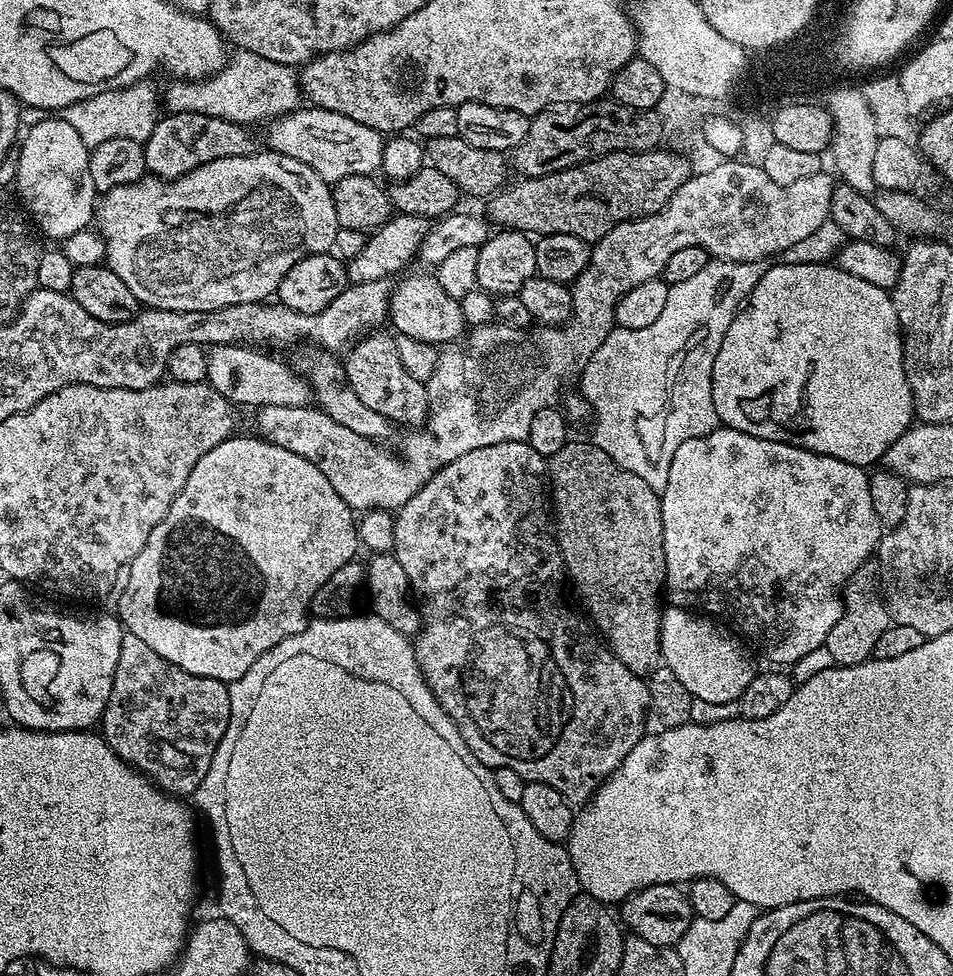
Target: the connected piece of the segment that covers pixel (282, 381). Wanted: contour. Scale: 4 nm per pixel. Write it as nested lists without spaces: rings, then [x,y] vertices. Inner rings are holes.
[[[214,344],[207,349],[207,383],[234,406],[250,408],[304,406],[311,401],[307,380],[291,366],[272,358],[261,349],[239,344]]]

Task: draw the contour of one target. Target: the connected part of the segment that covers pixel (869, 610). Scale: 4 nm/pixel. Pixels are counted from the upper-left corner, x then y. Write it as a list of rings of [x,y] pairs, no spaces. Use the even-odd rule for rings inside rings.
[[[869,562],[863,564],[844,583],[844,609],[842,618],[838,618],[837,624],[832,627],[830,634],[826,634],[826,642],[823,651],[828,652],[828,656],[833,665],[845,668],[861,664],[873,659],[872,651],[878,638],[886,634],[888,625],[888,608],[882,599],[882,589],[880,587],[880,566],[879,563]]]

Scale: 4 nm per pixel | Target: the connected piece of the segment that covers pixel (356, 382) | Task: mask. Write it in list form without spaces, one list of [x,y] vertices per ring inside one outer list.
[[[384,330],[369,331],[367,334],[361,335],[347,349],[346,355],[348,357],[343,357],[342,363],[344,373],[348,379],[348,385],[350,390],[354,390],[354,394],[358,394],[358,399],[364,405],[370,406],[370,410],[378,410],[378,414],[385,416],[393,425],[423,425],[424,421],[428,418],[428,389],[425,381],[414,378],[406,371],[406,366],[402,366],[402,361],[398,358],[398,346],[391,335],[388,337]]]

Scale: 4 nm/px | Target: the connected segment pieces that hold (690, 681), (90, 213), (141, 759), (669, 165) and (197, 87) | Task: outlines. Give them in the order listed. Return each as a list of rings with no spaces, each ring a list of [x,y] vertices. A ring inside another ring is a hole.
[[[675,606],[667,607],[661,613],[661,659],[695,700],[714,705],[739,701],[756,673],[747,651],[745,643],[725,623]]]
[[[62,118],[40,119],[44,120],[38,121],[28,133],[25,131],[19,141],[14,188],[20,191],[19,203],[28,207],[27,215],[34,224],[36,219],[37,226],[52,242],[63,242],[70,234],[78,234],[78,230],[89,227],[94,220],[98,193],[94,178],[90,178],[90,149],[70,122]]]
[[[124,635],[122,650],[118,650],[114,682],[110,686],[110,698],[102,717],[102,735],[105,742],[129,764],[149,777],[156,776],[152,778],[157,788],[180,798],[191,797],[202,778],[206,778],[214,750],[218,750],[218,742],[222,742],[229,722],[230,694],[225,681],[190,674],[182,670],[182,666],[174,666],[174,662],[166,662],[166,658],[154,654],[142,638]]]
[[[667,150],[612,152],[554,174],[513,179],[487,197],[486,216],[493,225],[504,230],[527,232],[537,237],[574,234],[595,242],[622,222],[662,210],[674,190],[693,175],[694,168],[688,163],[689,157]]]
[[[236,50],[233,53],[227,57],[224,67],[212,75],[172,82],[164,96],[165,109],[168,112],[210,114],[210,118],[226,118],[235,124],[253,126],[259,120],[271,122],[301,107],[300,82],[293,65],[270,62],[270,58],[249,52]]]

